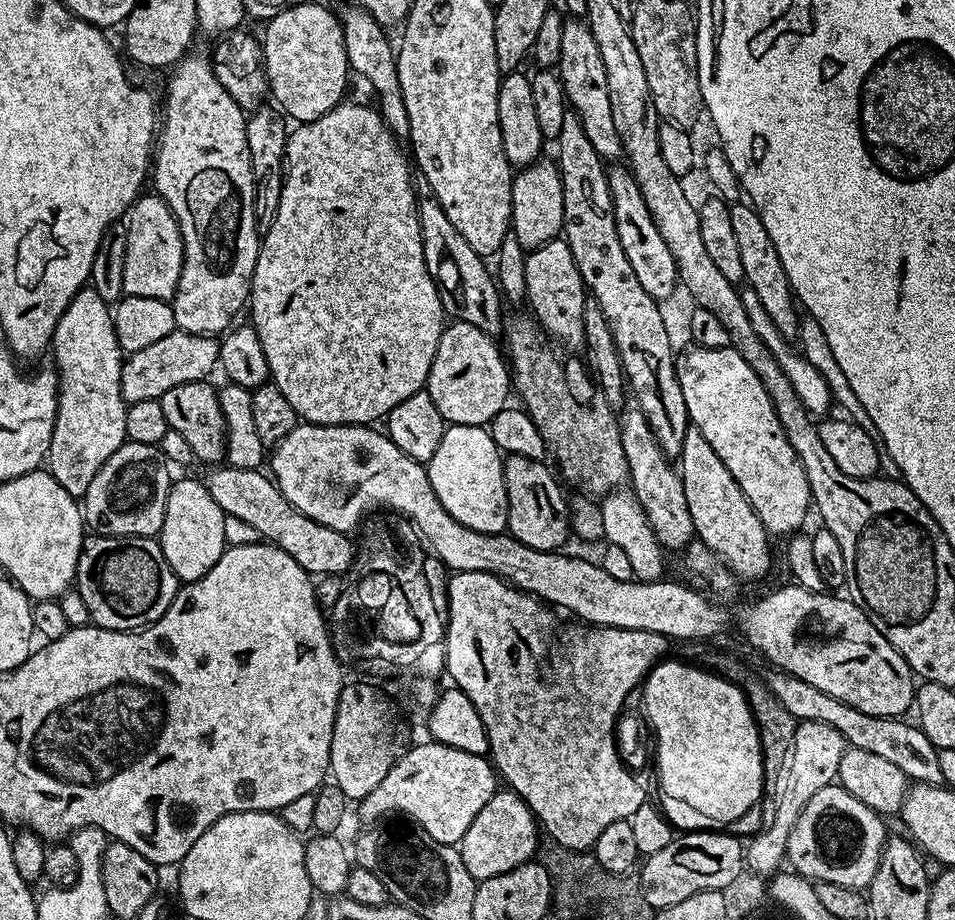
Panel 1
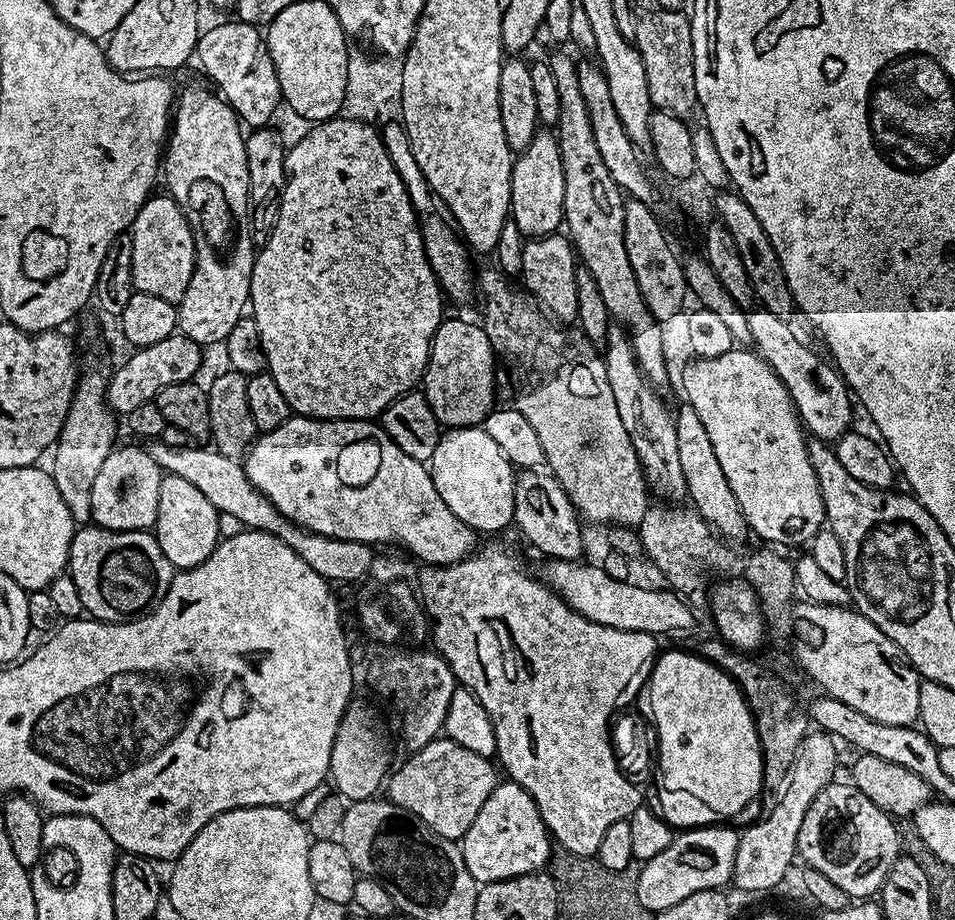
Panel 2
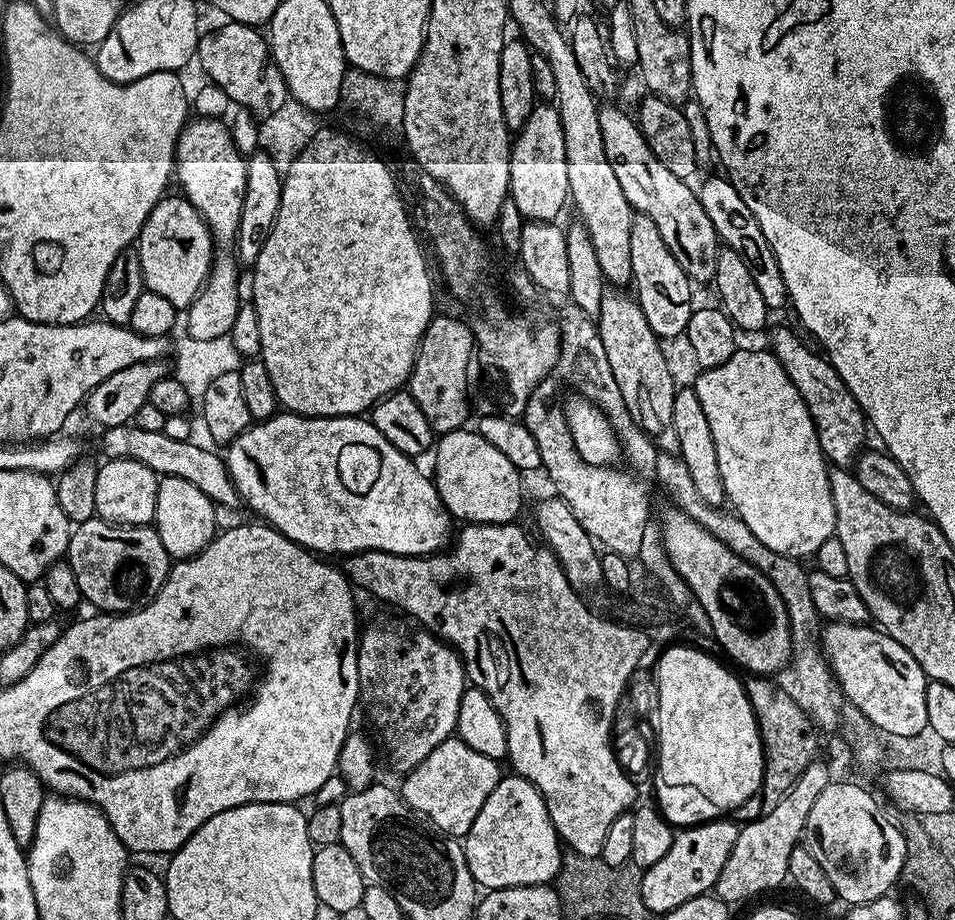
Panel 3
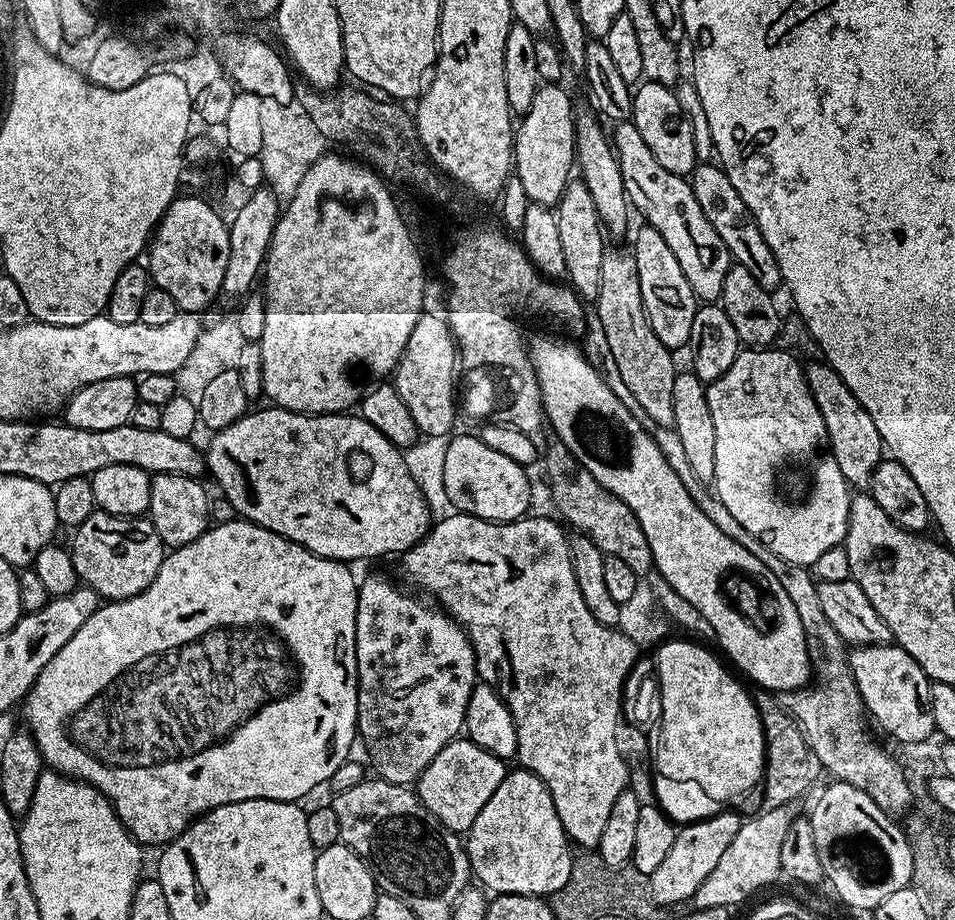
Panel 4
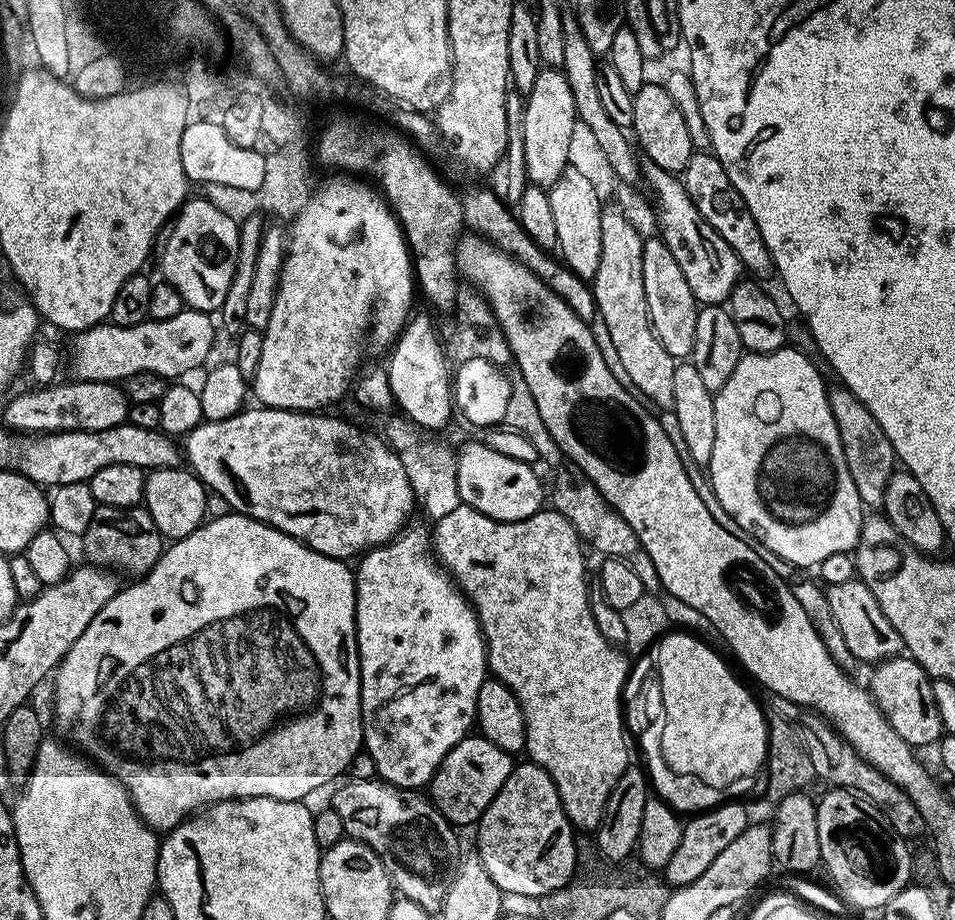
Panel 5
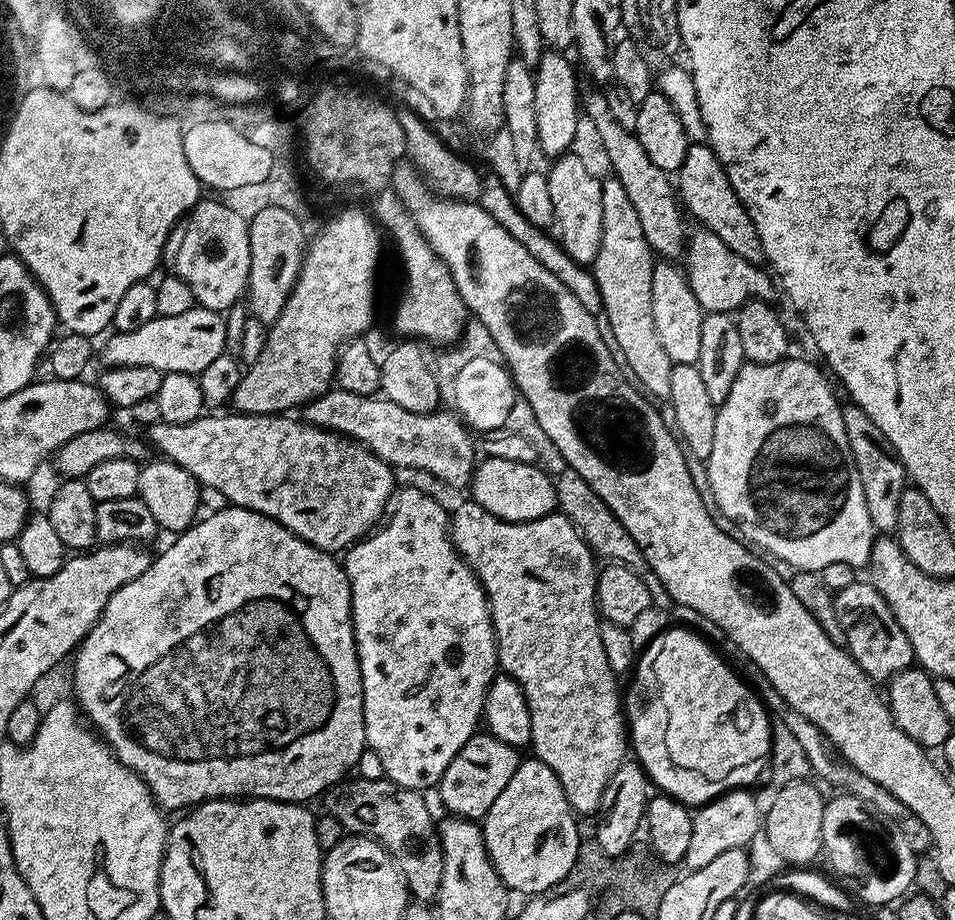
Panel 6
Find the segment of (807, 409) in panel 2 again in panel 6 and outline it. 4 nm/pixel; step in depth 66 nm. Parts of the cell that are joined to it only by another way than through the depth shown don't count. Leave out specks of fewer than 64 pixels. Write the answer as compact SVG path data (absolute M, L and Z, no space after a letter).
M845 403L842 407L842 422L846 422L846 439L850 441L850 454L854 454L854 466L858 466L858 478L862 478L862 490L866 494L866 510L870 510L870 522L880 534L895 533L898 526L898 498L906 487L906 473L894 446L878 430L870 414L857 404Z

